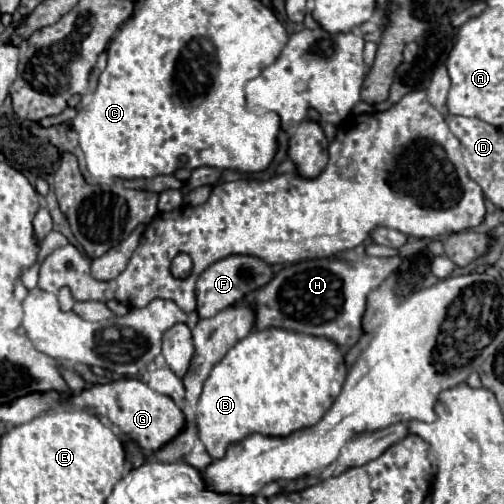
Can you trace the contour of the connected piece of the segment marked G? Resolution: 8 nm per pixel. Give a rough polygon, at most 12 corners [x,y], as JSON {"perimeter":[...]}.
{"perimeter":[[133,377],[79,395],[143,451],[185,427],[173,399]]}

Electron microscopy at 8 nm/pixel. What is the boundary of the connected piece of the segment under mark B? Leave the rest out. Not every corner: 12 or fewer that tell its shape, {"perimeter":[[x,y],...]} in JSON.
{"perimeter":[[255,329],[203,383],[209,455],[287,437],[337,399],[331,339]]}

